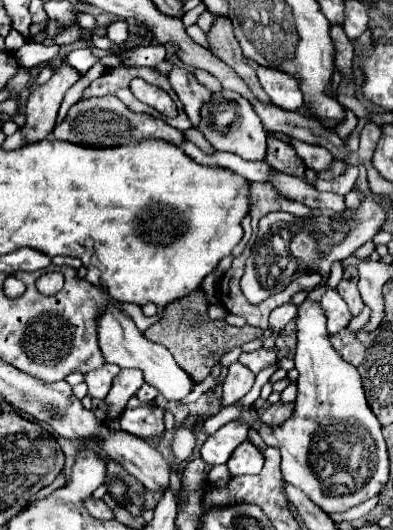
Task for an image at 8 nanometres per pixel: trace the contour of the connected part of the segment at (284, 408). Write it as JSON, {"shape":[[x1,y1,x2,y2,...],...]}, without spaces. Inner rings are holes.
{"shape":[[274,404,260,418,266,426,276,428,276,426,284,424,288,420,288,416,292,416,292,412,294,412,294,404]]}

